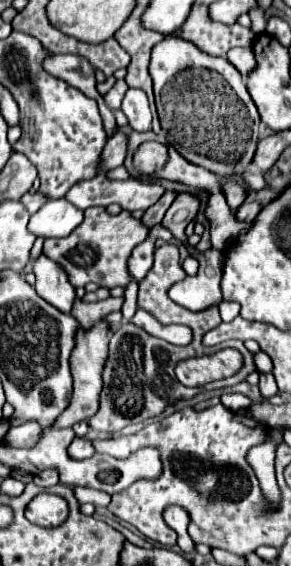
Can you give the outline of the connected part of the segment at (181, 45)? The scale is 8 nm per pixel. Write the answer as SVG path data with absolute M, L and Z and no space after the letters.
M167 37L165 41L157 43L151 51L149 75L153 79L155 105L157 105L161 129L169 145L173 145L187 161L201 165L225 179L233 177L235 175L233 171L249 167L259 141L259 113L251 95L247 93L241 73L227 59L205 55L193 43Z

